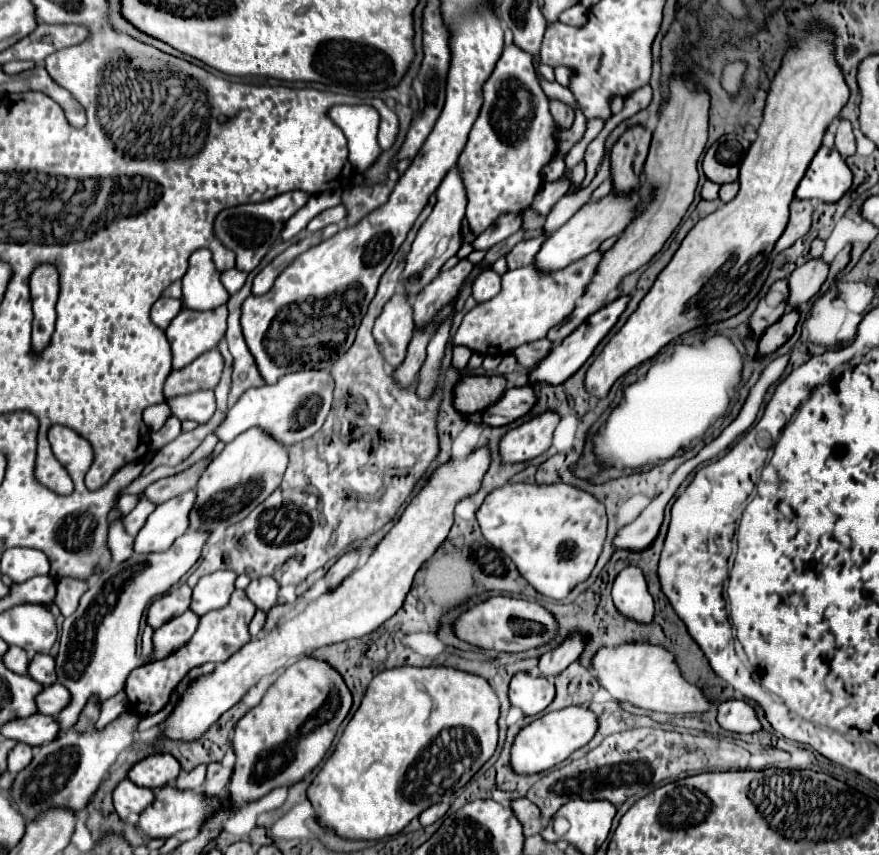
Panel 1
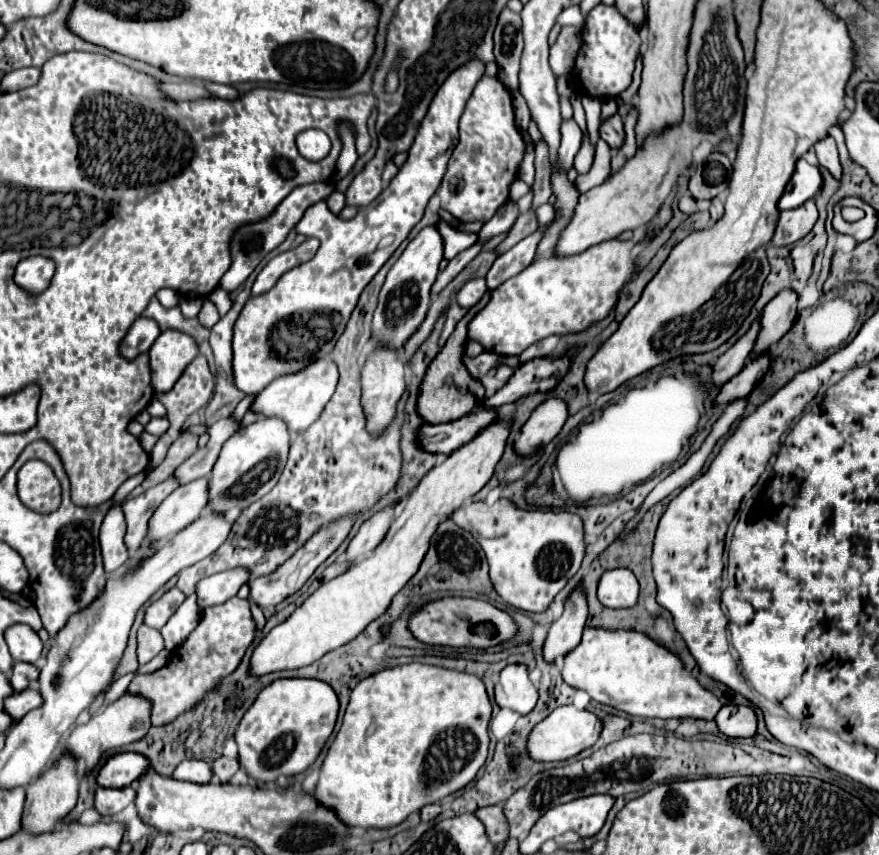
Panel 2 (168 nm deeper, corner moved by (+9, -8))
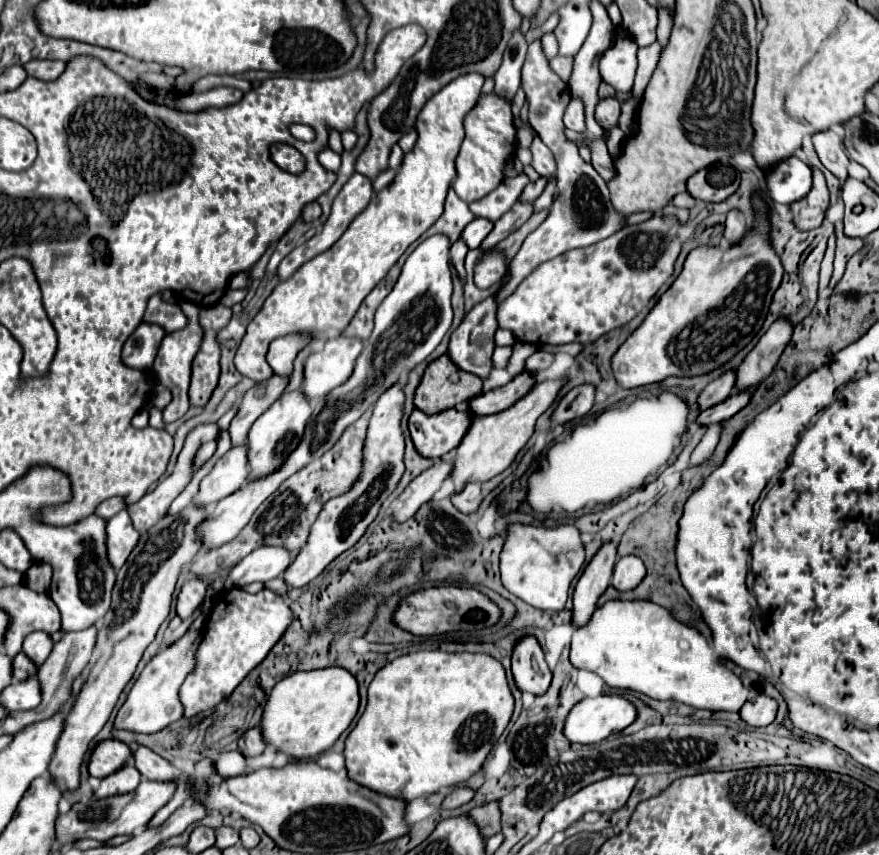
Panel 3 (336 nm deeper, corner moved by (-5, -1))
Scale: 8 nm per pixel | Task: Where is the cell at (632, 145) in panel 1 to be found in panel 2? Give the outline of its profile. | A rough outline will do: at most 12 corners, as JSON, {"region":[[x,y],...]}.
{"region":[[622,117],[602,119],[598,135],[618,151],[624,143]]}

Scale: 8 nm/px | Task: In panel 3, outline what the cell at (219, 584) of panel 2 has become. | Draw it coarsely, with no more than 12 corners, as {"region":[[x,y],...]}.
{"region":[[262,546],[224,578],[224,590],[268,582],[284,574],[294,556]]}

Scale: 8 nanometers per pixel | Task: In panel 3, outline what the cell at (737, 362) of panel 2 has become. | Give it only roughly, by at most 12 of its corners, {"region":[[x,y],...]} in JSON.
{"region":[[726,370],[698,396],[704,410],[726,400],[736,384],[736,370]]}

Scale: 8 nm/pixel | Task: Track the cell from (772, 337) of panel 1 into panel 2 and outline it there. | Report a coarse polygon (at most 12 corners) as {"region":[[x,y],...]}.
{"region":[[768,355],[748,365],[720,389],[714,405],[750,395],[768,371]]}

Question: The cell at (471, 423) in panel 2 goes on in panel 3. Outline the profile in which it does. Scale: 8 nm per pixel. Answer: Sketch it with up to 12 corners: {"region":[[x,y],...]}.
{"region":[[468,410],[408,422],[416,450],[436,460],[462,442],[474,422]]}

